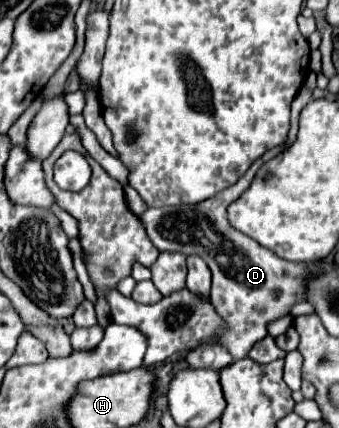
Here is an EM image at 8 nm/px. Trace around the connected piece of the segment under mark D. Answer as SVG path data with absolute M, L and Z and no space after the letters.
M305 86L299 90L299 93L291 103L290 130L285 143L265 152L235 185L197 205L179 205L179 207L161 207L161 209L153 207L141 215L147 235L151 237L151 241L159 251L183 253L187 257L199 255L209 265L213 273L211 305L215 307L217 315L225 321L225 329L221 331L219 337L215 337L213 341L201 341L201 345L211 345L211 343L221 345L233 355L233 359L247 357L253 343L267 335L267 323L287 315L295 303L303 301L303 297L299 297L299 277L301 277L301 267L305 263L297 265L275 257L273 251L261 247L251 237L245 237L243 233L233 229L227 221L227 205L235 201L249 187L255 173L265 161L274 158L286 146L294 143L301 109L311 99L311 92Z

